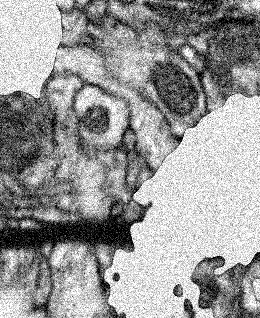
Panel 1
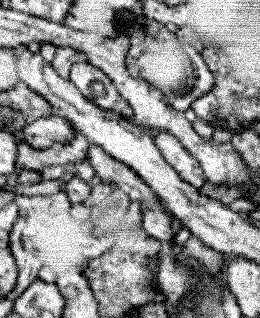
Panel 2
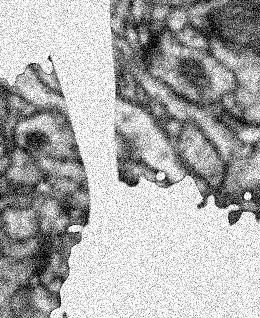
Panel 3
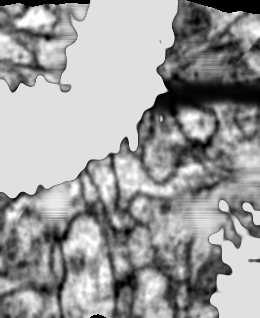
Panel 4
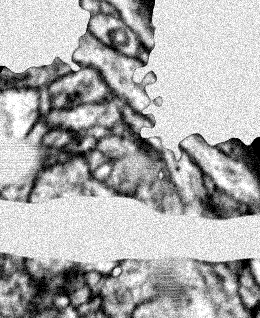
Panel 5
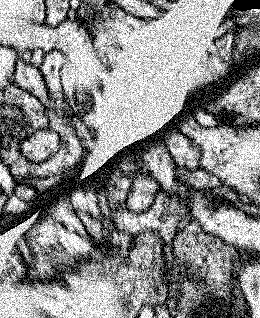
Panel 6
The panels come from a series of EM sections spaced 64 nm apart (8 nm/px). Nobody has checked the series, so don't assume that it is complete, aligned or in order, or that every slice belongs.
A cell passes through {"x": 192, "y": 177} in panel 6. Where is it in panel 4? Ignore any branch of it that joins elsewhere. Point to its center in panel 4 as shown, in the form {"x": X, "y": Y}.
{"x": 159, "y": 153}

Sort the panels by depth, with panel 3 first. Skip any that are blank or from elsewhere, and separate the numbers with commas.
3, 5, 2, 6, 1, 4

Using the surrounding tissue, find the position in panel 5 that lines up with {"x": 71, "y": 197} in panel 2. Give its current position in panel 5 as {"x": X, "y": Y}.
{"x": 95, "y": 151}

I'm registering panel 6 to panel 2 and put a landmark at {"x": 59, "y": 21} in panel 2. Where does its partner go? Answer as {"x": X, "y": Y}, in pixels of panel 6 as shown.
{"x": 46, "y": 20}

